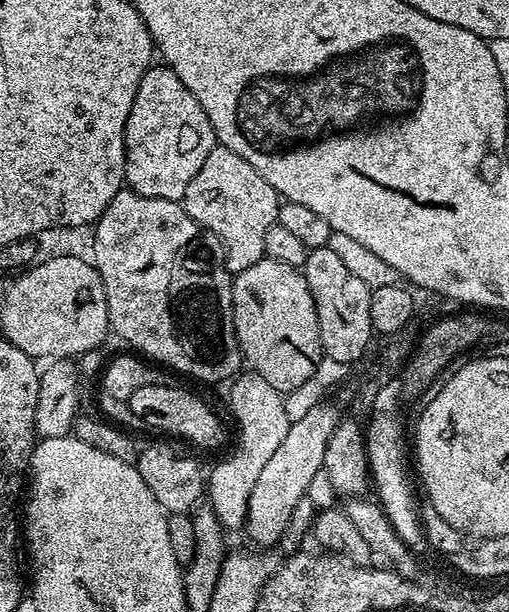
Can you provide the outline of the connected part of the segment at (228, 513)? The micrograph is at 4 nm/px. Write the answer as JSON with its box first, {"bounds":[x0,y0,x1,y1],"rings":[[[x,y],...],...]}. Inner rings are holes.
{"bounds":[207,371,291,530],"rings":[[[242,371],[229,386],[229,408],[237,419],[237,449],[207,472],[207,504],[225,530],[246,527],[249,499],[255,490],[255,482],[259,482],[263,466],[267,466],[275,450],[279,450],[279,442],[287,438],[291,423],[291,415],[285,409],[286,397],[277,392],[275,386],[271,386],[271,382],[267,382],[267,378],[258,372]]]}

